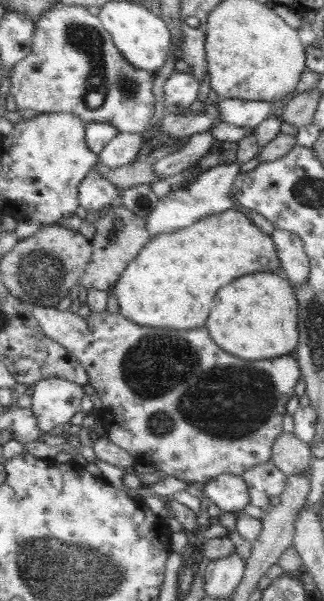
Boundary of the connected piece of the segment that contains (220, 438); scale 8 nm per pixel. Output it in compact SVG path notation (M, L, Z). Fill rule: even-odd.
M41 305L34 306L34 313L37 314L38 320L41 321L42 328L45 332L53 337L54 340L64 345L71 353L74 353L78 359L86 366L90 372L91 385L96 389L102 398L103 407L106 411L110 411L108 415L114 415L114 421L107 428L112 427L129 427L129 429L114 429L113 435L109 439L120 443L122 449L126 449L133 455L137 462L146 465L154 465L161 470L164 475L174 476L182 481L192 484L210 483L224 474L244 475L248 469L260 463L266 463L273 455L273 447L277 437L282 431L282 419L284 413L288 412L288 403L294 395L294 387L298 385L300 375L300 362L294 359L294 355L275 357L265 360L246 361L242 357L236 357L232 353L228 353L226 349L222 349L217 341L213 338L210 330L194 329L194 331L178 331L174 328L156 328L144 325L138 325L138 322L132 321L122 312L120 313L92 313L90 317L83 318L78 313L69 309L60 311L58 308L44 307Z

